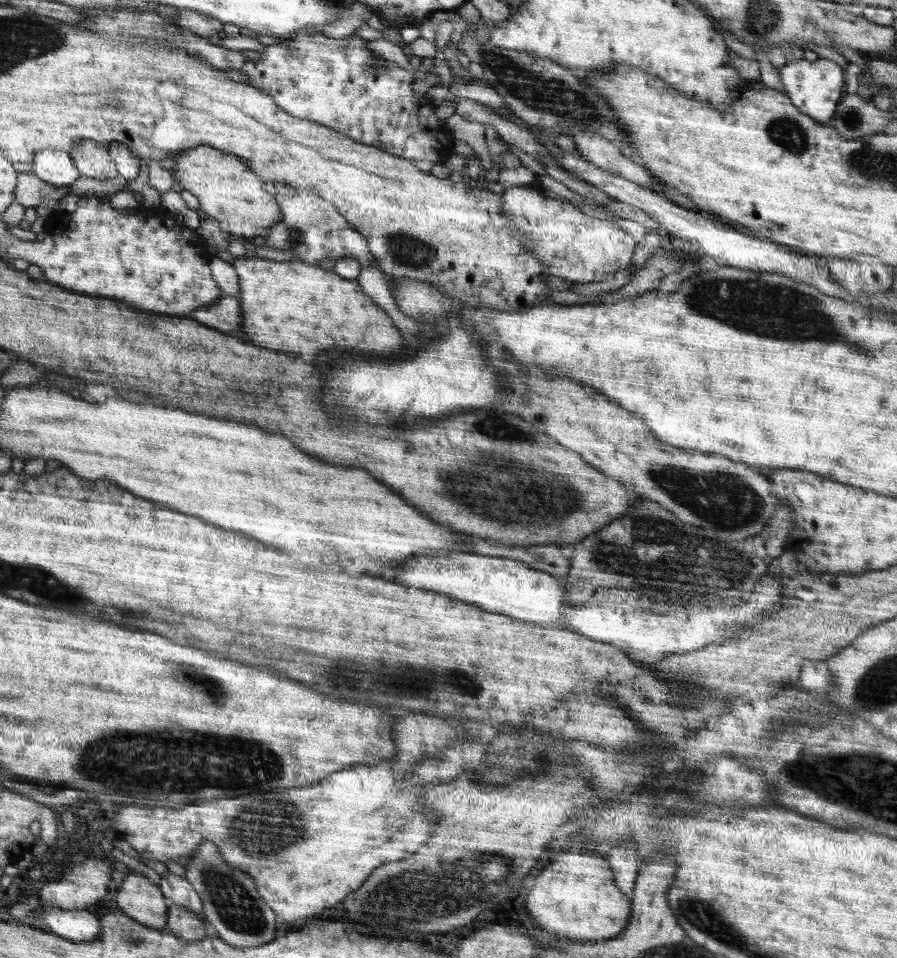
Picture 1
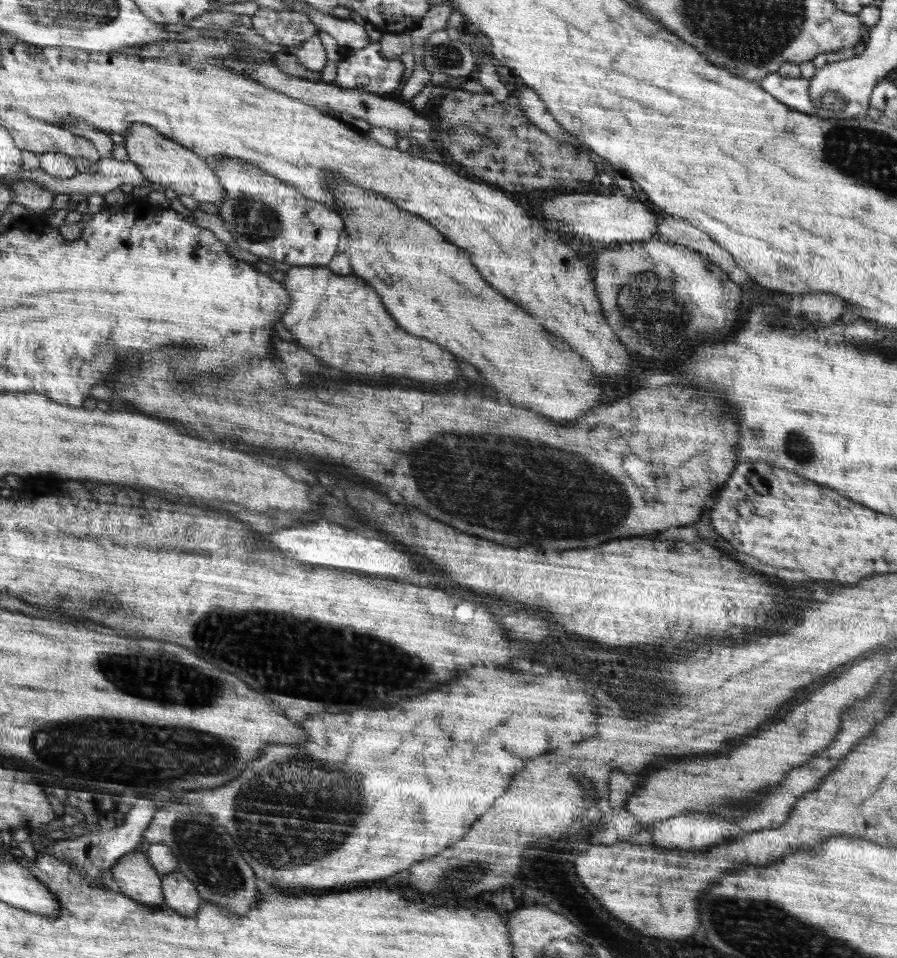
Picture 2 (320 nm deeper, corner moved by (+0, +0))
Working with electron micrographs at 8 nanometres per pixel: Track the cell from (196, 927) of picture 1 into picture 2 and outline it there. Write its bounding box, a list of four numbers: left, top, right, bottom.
[163,870,202,916]

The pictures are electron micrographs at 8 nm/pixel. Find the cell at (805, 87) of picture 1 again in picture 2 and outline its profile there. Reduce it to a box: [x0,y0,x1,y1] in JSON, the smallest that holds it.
[760,73,815,114]

